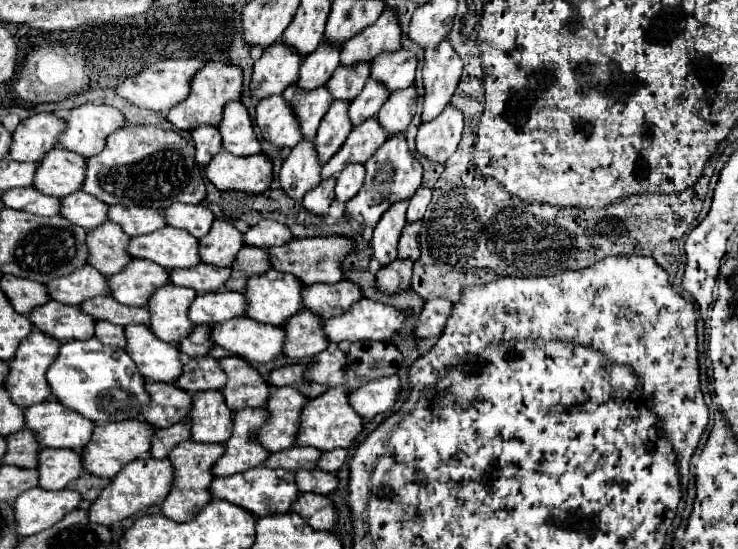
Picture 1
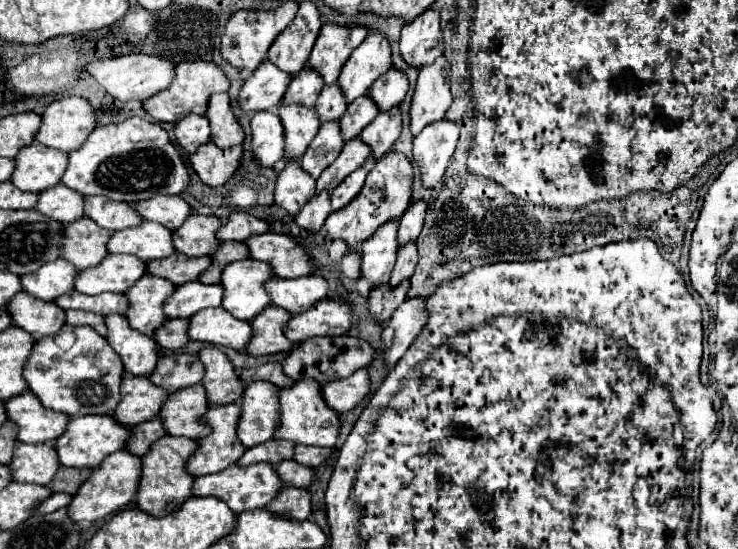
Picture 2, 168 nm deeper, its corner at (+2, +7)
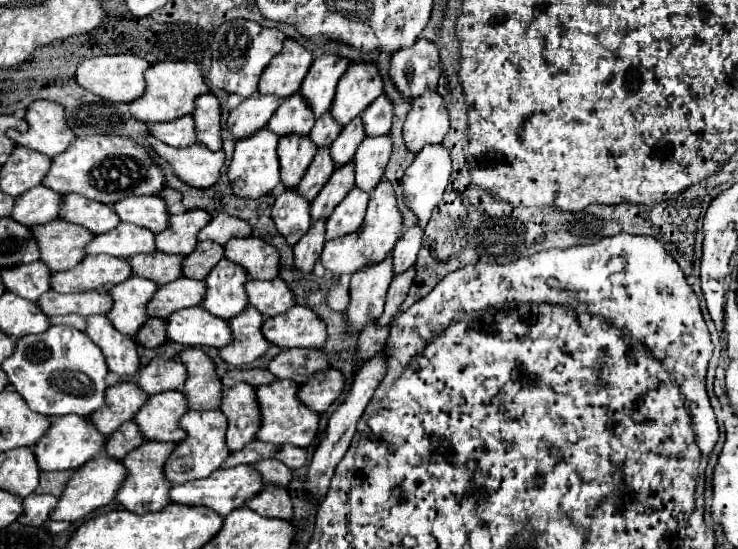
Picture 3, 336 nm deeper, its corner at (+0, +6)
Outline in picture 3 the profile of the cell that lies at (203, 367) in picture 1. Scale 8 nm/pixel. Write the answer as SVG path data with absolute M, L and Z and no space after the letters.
M154 358L140 370L136 386L146 394L158 394L166 390L180 390L184 378L186 370L182 362L176 362L174 358L172 360Z

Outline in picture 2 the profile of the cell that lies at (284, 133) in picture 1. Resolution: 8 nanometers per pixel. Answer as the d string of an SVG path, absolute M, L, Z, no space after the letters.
M258 111L252 115L252 141L254 155L264 167L272 167L284 157L284 129L282 121L274 111Z

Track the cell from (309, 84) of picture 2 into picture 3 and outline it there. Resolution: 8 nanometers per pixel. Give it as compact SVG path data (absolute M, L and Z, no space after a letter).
M294 94L288 98L288 102L282 102L274 116L268 122L268 130L276 136L308 136L314 126L312 110L308 110L308 104L300 94Z

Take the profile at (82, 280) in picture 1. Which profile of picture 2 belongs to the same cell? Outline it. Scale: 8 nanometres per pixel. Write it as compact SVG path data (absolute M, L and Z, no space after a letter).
M58 259L54 261L54 265L44 265L42 269L38 269L38 273L28 273L26 277L22 277L22 287L38 299L54 301L60 295L74 291L76 277L78 269L66 259Z

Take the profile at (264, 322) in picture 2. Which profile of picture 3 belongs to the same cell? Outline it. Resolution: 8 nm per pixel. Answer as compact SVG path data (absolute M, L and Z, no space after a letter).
M248 306L248 310L228 320L228 326L232 330L232 342L220 348L220 358L226 364L246 366L268 350L270 344L264 342L264 336L260 334L262 320L262 314L254 306Z

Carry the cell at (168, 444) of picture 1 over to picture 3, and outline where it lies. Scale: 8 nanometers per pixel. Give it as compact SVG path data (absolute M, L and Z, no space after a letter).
M124 422L112 436L106 438L104 450L108 456L122 460L130 450L134 450L134 446L138 446L142 442L144 442L144 438L138 432L138 426L134 422Z

